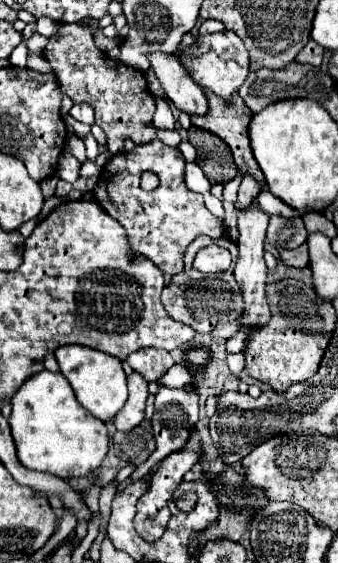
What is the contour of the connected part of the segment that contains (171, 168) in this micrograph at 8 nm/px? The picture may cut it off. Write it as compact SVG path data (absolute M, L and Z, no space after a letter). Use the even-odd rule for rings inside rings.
M159 139L135 145L131 153L113 155L93 189L97 205L123 225L127 241L131 245L131 259L143 255L151 259L163 273L177 275L183 271L183 255L189 243L201 235L219 239L225 233L221 219L213 217L203 205L203 195L185 187L185 159L179 149L161 143ZM151 171L159 177L159 185L153 191L141 189L141 173Z

